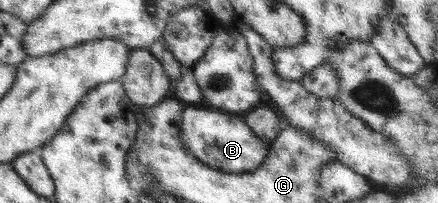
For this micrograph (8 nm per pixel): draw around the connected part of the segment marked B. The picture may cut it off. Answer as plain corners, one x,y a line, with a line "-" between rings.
185,103
180,121
180,138
182,144
196,156
206,162
212,169
218,169
224,173
252,172
259,168
270,151
270,140
260,138
252,132
252,128
242,121
234,118
227,112
209,111
200,109

